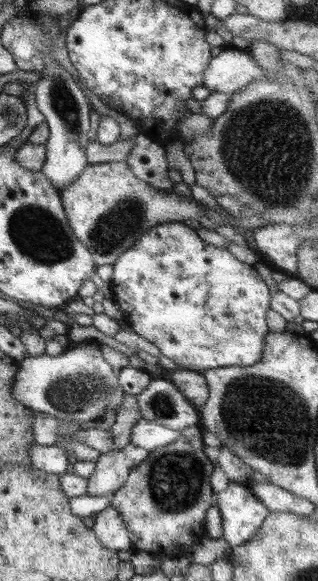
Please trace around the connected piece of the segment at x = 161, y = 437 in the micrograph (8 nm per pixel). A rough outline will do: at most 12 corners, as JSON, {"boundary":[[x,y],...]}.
{"boundary":[[140,418],[130,443],[150,452],[182,440],[174,431]]}

